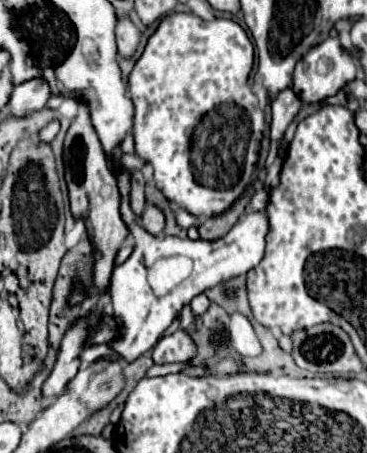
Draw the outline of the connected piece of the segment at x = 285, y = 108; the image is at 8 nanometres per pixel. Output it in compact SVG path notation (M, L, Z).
M285 88L275 96L275 100L273 100L273 120L271 120L271 150L269 150L265 161L266 168L271 166L277 158L283 132L291 124L295 114L301 110L301 106L303 106L303 102L293 88Z

